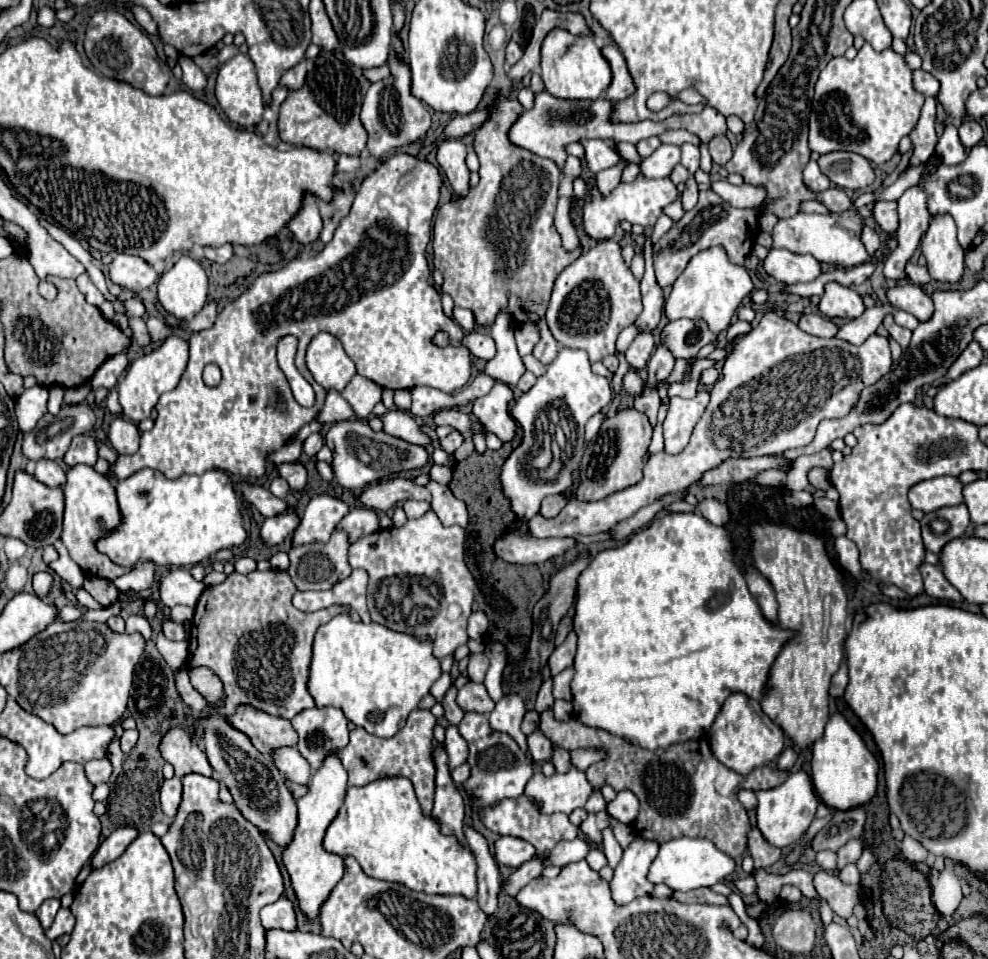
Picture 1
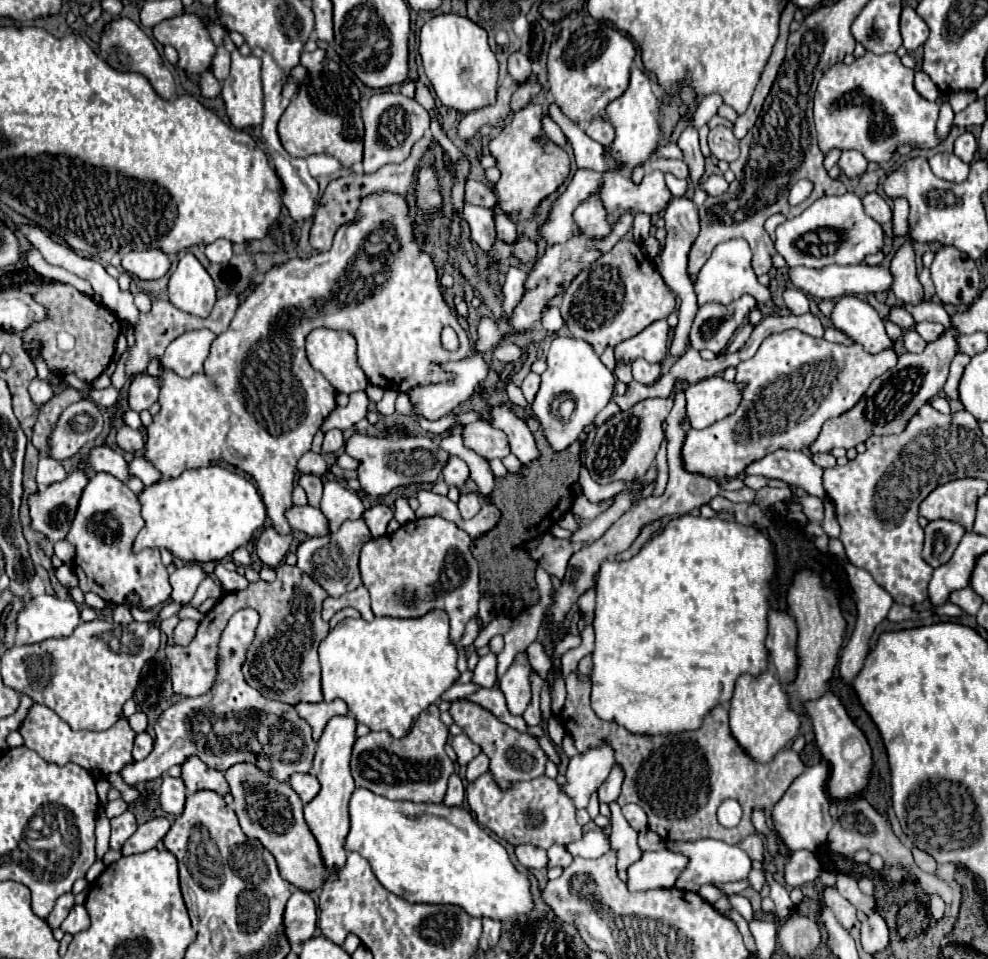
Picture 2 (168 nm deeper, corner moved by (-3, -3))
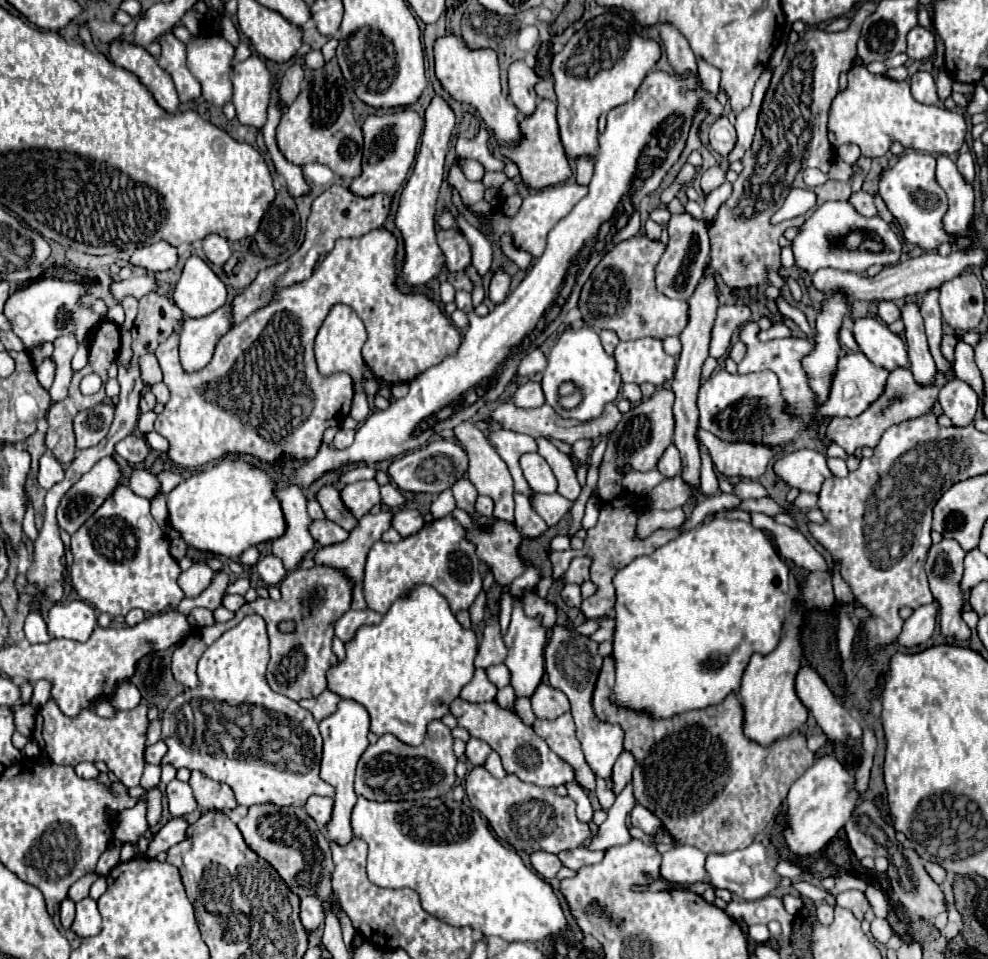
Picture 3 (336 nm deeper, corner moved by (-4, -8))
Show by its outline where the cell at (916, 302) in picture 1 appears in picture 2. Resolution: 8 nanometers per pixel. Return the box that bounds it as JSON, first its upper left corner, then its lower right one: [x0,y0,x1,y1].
[915,322,943,342]

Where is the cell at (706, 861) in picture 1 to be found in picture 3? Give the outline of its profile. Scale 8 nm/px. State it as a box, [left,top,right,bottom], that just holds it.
[706,841,782,901]

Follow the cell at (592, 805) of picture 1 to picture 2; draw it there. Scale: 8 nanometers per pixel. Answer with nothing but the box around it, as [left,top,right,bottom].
[597,764,623,804]

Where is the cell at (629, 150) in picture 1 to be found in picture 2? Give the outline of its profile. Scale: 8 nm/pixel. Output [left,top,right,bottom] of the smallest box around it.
[653,142,681,158]

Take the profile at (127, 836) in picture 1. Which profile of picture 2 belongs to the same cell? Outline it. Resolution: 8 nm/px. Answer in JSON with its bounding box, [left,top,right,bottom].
[121,818,169,856]

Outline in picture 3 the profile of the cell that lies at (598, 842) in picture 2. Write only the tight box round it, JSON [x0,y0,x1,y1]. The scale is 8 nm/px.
[590,783,636,849]

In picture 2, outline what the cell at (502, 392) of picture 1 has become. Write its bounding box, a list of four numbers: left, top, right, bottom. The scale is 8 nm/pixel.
[489,404,539,464]

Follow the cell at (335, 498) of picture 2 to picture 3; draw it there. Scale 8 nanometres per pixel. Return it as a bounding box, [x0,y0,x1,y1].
[340,479,380,519]

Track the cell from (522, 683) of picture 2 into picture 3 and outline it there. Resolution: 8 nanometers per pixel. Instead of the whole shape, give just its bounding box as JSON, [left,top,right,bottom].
[504,599,546,697]

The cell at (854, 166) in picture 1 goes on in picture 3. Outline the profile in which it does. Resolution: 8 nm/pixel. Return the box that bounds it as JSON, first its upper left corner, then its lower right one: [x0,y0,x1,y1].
[838,145,860,165]

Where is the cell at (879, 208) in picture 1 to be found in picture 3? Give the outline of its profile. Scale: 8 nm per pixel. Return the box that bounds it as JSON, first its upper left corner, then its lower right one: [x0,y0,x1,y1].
[848,191,878,217]

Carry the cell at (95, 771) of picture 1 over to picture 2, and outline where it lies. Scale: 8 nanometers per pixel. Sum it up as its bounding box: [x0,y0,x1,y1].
[119,608,315,784]

